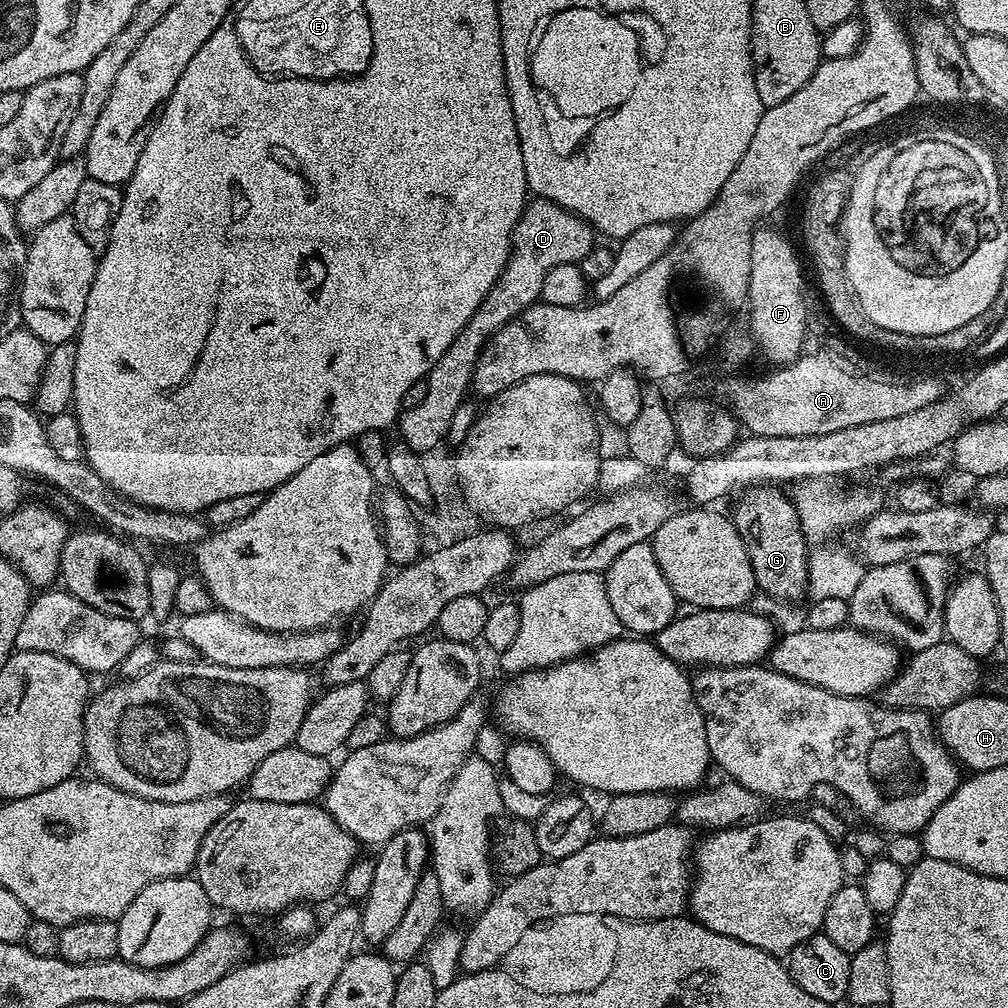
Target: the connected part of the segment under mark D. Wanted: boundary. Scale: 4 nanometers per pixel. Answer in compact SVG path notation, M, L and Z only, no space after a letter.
M536 198L524 205L520 221L512 231L512 253L508 255L498 282L494 282L490 294L482 298L482 306L474 310L470 322L462 326L458 338L450 342L446 354L434 362L426 377L428 389L424 401L413 408L404 408L398 417L399 439L410 451L423 454L439 449L445 443L450 430L450 418L454 418L458 406L469 395L476 363L492 335L541 299L543 279L550 270L562 263L579 265L580 260L590 254L597 240L592 225L554 202Z

